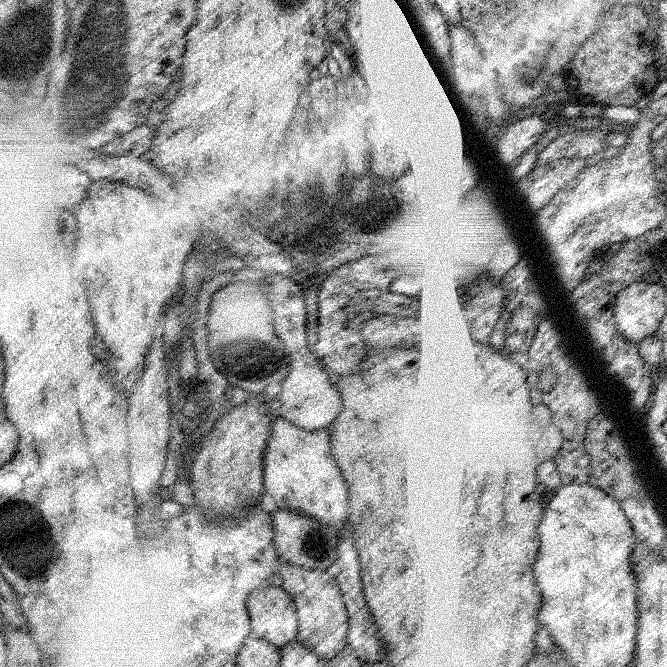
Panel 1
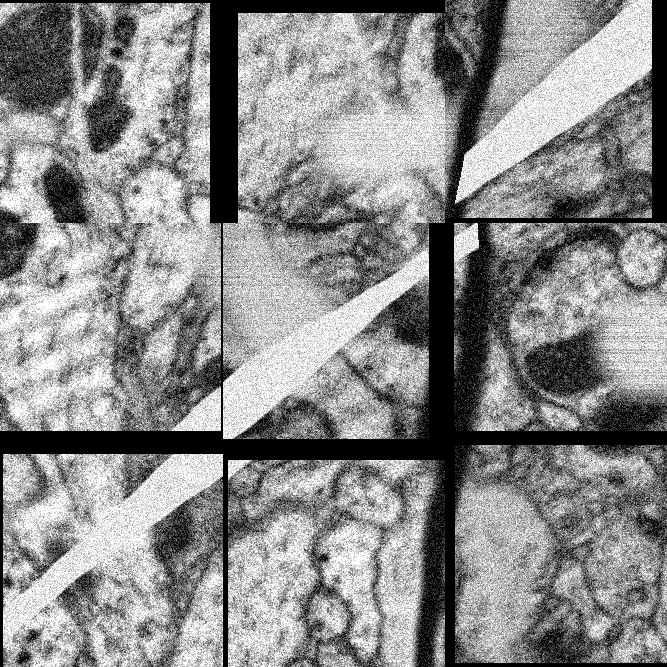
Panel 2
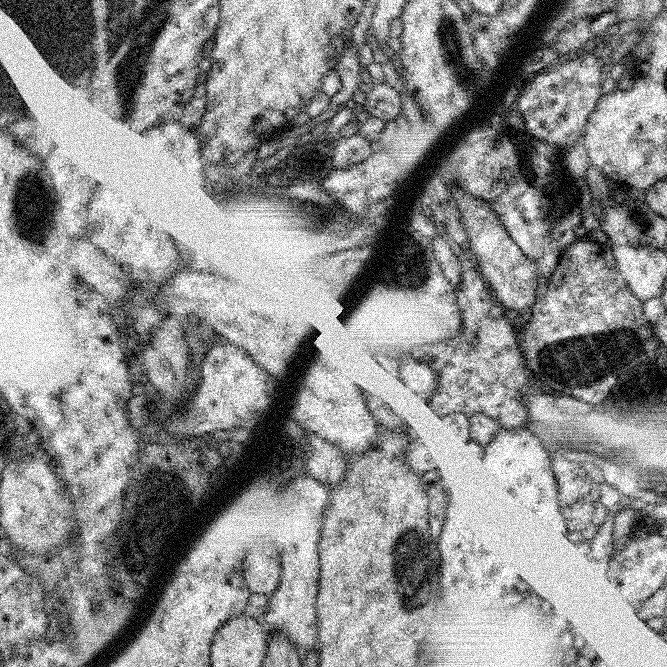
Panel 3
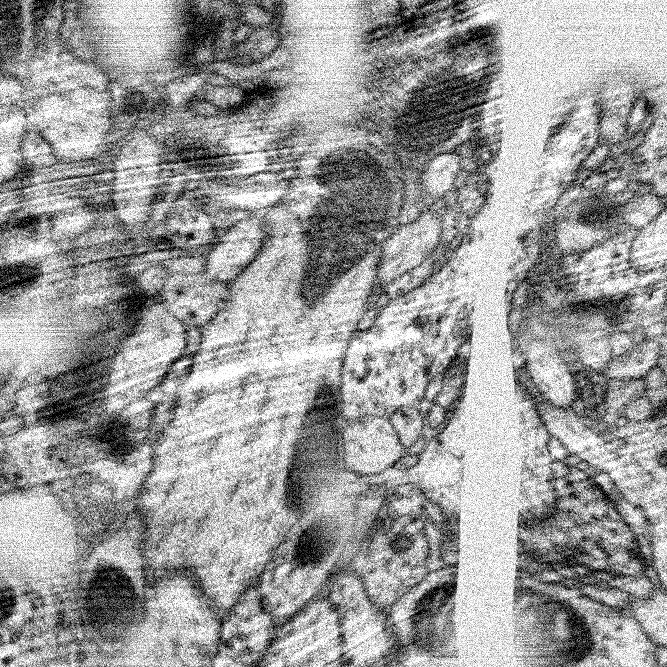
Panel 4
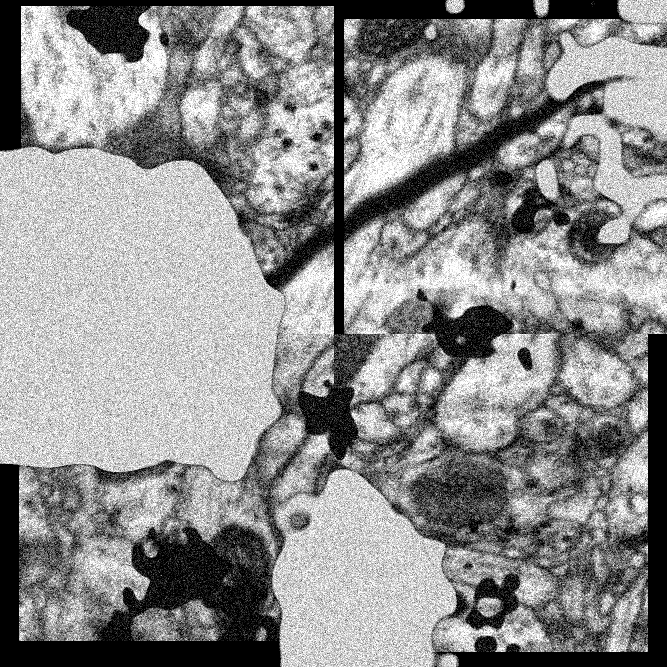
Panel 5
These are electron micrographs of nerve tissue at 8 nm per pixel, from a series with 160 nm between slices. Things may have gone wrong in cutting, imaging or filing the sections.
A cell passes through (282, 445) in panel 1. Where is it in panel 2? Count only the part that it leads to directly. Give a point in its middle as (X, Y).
(349, 553)

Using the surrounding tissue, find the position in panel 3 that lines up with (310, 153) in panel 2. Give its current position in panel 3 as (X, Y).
(308, 126)

